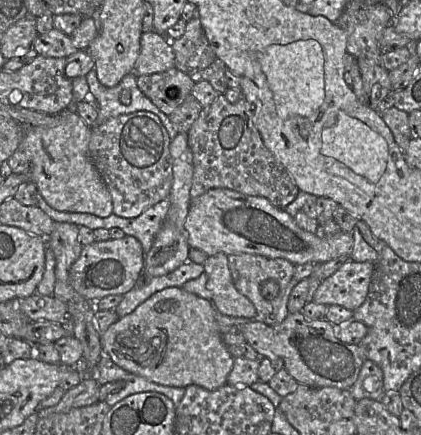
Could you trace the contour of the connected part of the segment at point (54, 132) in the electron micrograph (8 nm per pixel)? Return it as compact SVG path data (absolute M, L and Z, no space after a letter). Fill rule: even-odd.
M71 108L53 116L54 122L48 126L24 127L24 136L18 149L23 151L30 160L31 181L36 184L44 200L58 211L89 213L101 218L109 217L113 213L113 200L90 157L91 127Z

